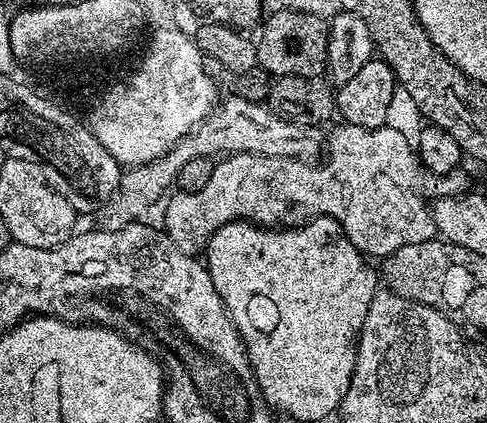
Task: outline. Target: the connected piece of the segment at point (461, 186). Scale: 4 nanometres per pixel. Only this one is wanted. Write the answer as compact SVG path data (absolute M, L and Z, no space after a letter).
M339 124L332 134L326 135L325 157L318 164L301 158L266 158L260 154L242 152L231 152L220 157L215 162L213 176L209 176L201 192L175 192L166 199L167 211L163 214L162 225L183 254L195 256L206 251L207 242L215 235L217 228L230 222L254 222L257 226L268 228L291 228L297 220L310 220L316 216L332 218L337 220L347 239L358 248L360 254L382 260L397 252L397 248L405 248L405 244L421 244L436 237L435 222L429 216L429 202L427 206L423 198L438 200L459 196L468 189L466 186L467 178L463 172L440 176L425 169L416 147L405 140L401 132L393 132L393 128L385 124L376 130Z

